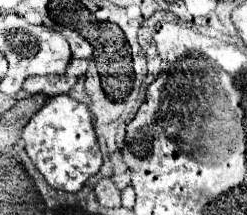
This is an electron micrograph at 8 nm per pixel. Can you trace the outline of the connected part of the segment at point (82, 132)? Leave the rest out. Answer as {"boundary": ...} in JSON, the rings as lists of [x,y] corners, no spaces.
{"boundary":[[[68,95],[50,97],[22,129],[22,139],[26,141],[28,157],[54,189],[76,193],[100,171],[102,155],[96,143],[90,109]]]}

